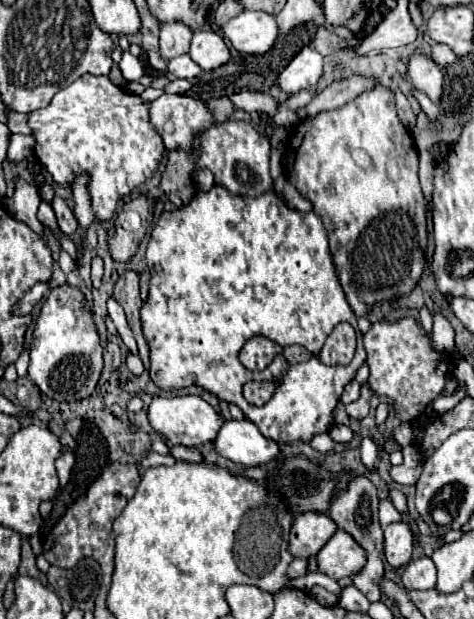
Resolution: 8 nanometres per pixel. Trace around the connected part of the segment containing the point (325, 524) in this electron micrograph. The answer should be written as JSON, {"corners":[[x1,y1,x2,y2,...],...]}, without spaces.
{"corners":[[307,511,305,515,297,515,291,529,289,551,295,557,315,555,333,537,335,531,337,523,333,523,333,519,329,519,327,513]]}

